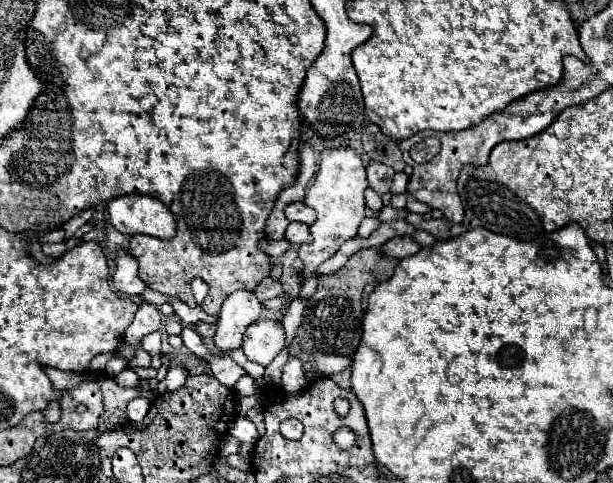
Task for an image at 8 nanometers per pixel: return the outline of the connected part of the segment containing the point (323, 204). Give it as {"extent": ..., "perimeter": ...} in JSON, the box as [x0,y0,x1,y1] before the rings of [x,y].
{"extent":[298,147,368,299],"perimeter":[[[350,147],[322,151],[316,179],[308,187],[306,199],[304,199],[304,203],[316,211],[318,219],[310,227],[312,243],[302,245],[298,249],[298,257],[304,261],[304,273],[306,273],[306,281],[300,291],[302,299],[310,299],[316,293],[318,277],[314,277],[314,273],[316,273],[318,265],[324,263],[326,259],[330,259],[344,241],[356,237],[358,225],[366,217],[366,207],[364,207],[364,189],[366,187],[368,187],[366,169],[364,169],[364,163],[362,163],[362,157],[358,151],[354,151]]]}

